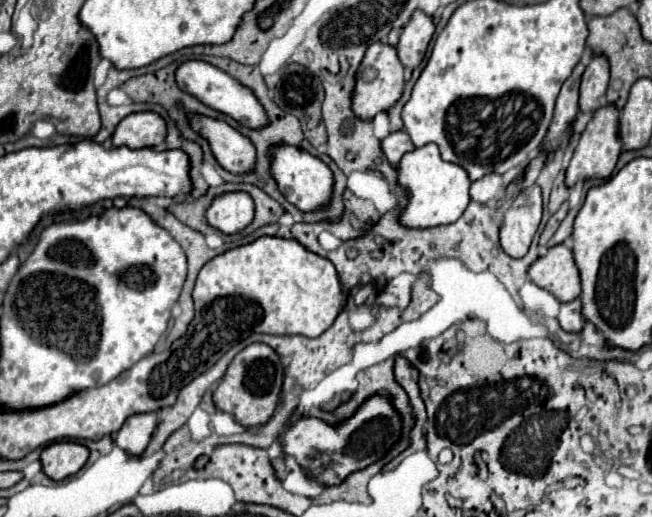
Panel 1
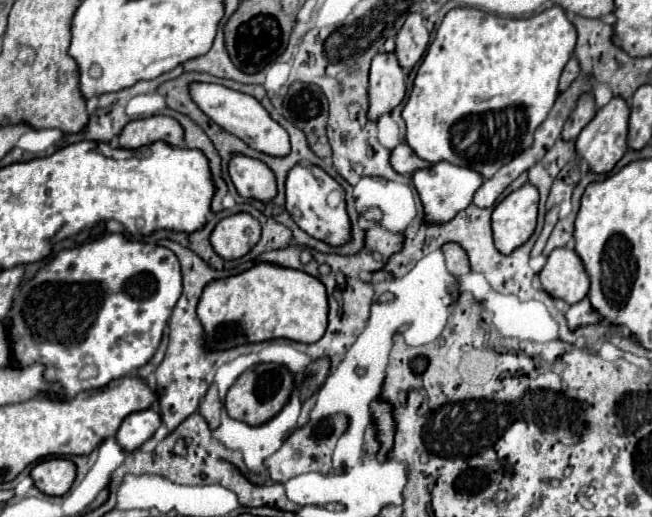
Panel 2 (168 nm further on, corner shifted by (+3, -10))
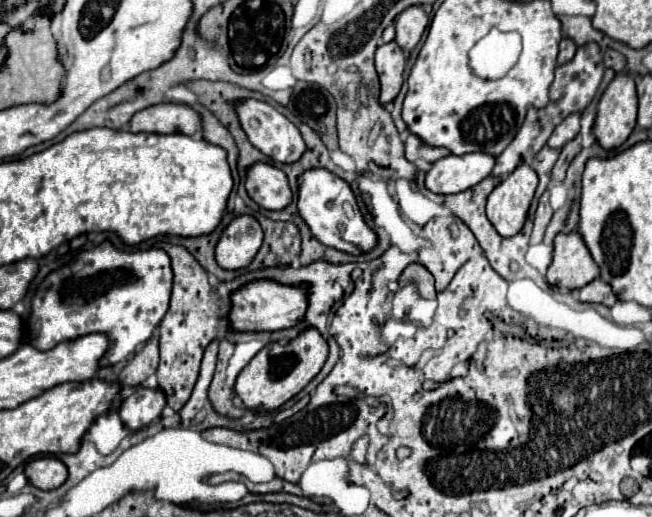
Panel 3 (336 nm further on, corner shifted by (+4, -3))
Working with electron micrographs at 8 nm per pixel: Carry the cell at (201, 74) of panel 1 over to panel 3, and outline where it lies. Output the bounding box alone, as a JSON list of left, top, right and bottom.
[236,99,304,163]

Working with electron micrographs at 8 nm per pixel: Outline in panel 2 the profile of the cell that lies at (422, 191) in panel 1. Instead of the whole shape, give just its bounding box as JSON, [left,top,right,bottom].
[413,162,485,224]

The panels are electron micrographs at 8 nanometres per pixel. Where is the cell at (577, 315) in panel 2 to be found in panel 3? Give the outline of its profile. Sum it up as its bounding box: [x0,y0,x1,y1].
[578,279,618,307]

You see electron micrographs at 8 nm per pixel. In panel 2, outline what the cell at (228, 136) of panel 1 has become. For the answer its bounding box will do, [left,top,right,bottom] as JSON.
[229,156,277,202]

